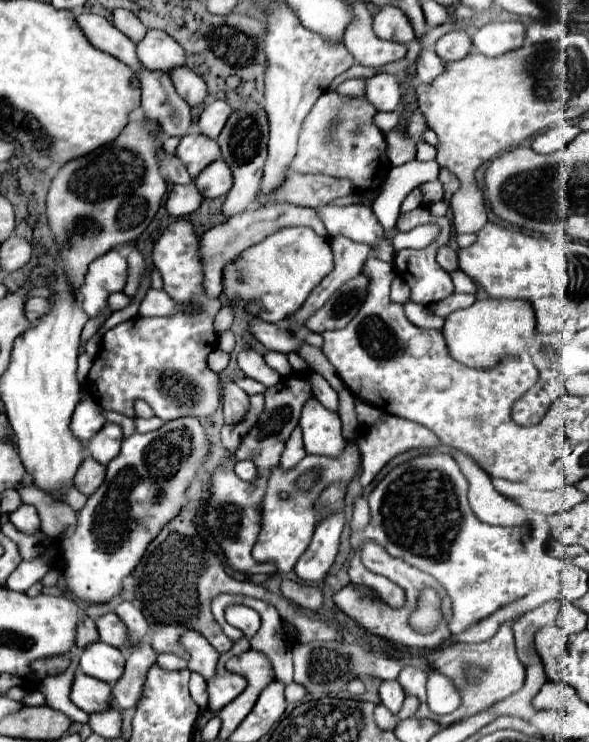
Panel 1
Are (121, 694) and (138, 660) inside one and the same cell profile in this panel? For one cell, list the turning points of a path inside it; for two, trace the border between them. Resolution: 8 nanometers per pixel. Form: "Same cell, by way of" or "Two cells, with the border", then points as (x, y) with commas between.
Same cell, by way of (129, 676)

